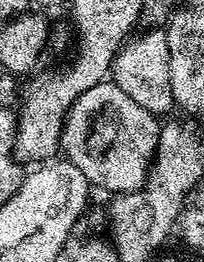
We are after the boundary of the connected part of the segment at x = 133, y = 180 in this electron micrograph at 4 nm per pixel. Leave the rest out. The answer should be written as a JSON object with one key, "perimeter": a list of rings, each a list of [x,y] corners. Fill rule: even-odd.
{"perimeter":[[[114,81],[85,90],[69,108],[62,132],[62,151],[92,185],[101,184],[113,194],[140,191],[159,147],[162,125],[158,115],[135,102]]]}

